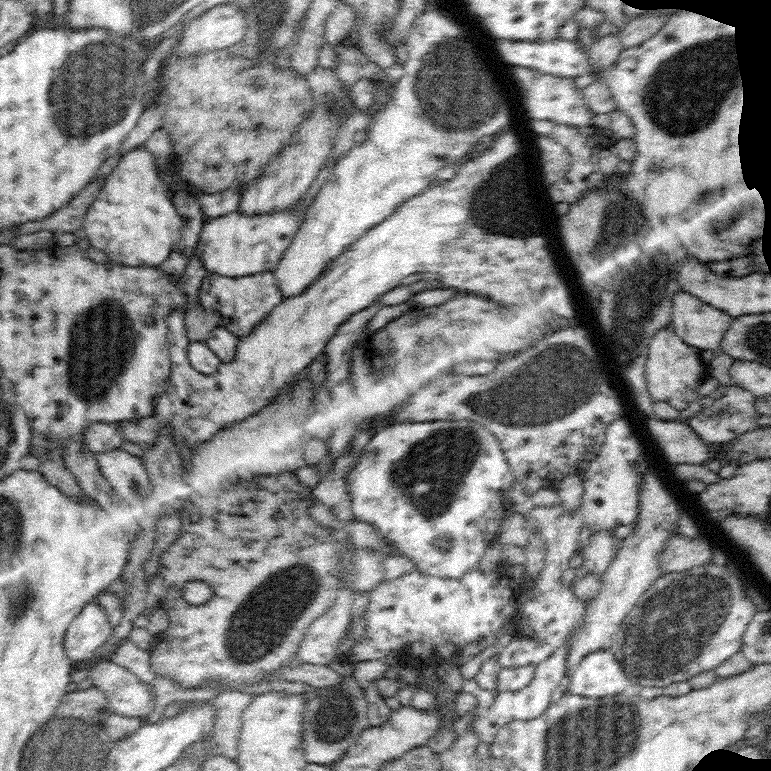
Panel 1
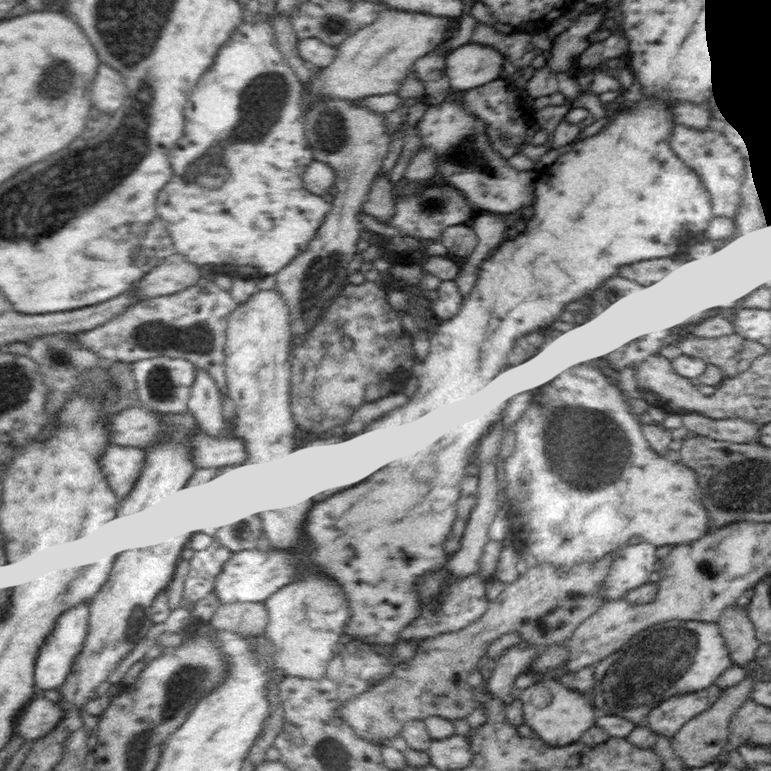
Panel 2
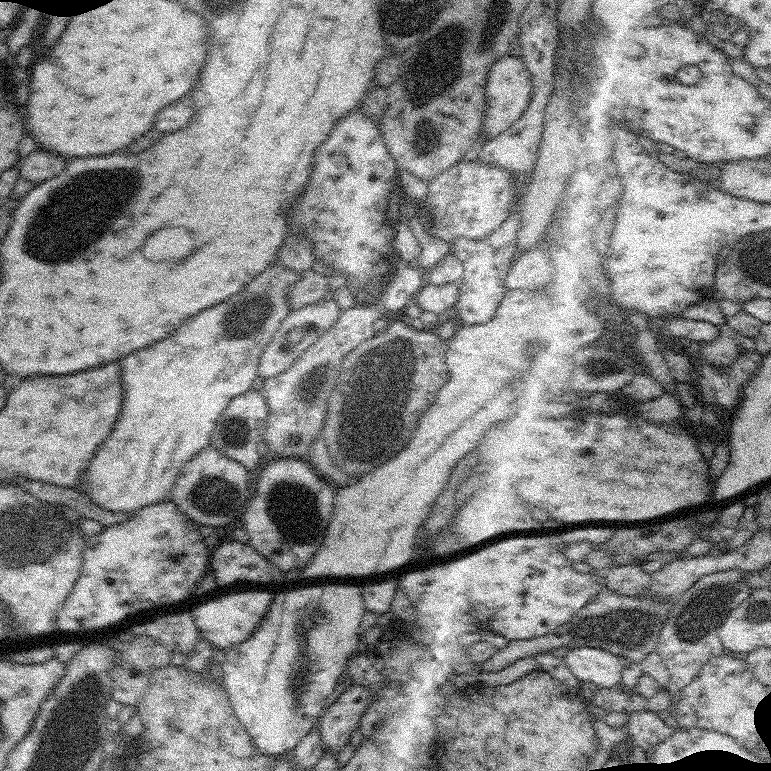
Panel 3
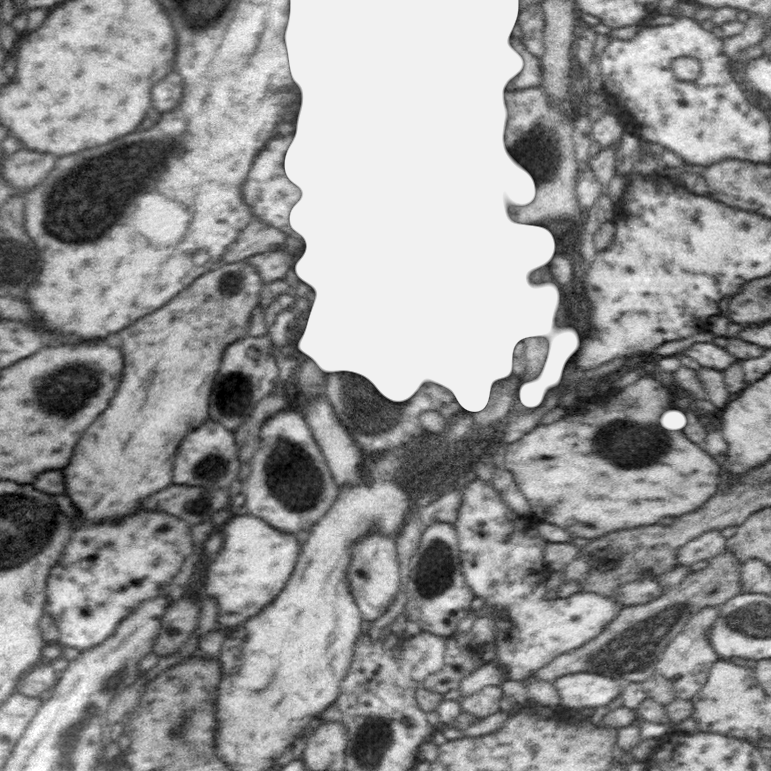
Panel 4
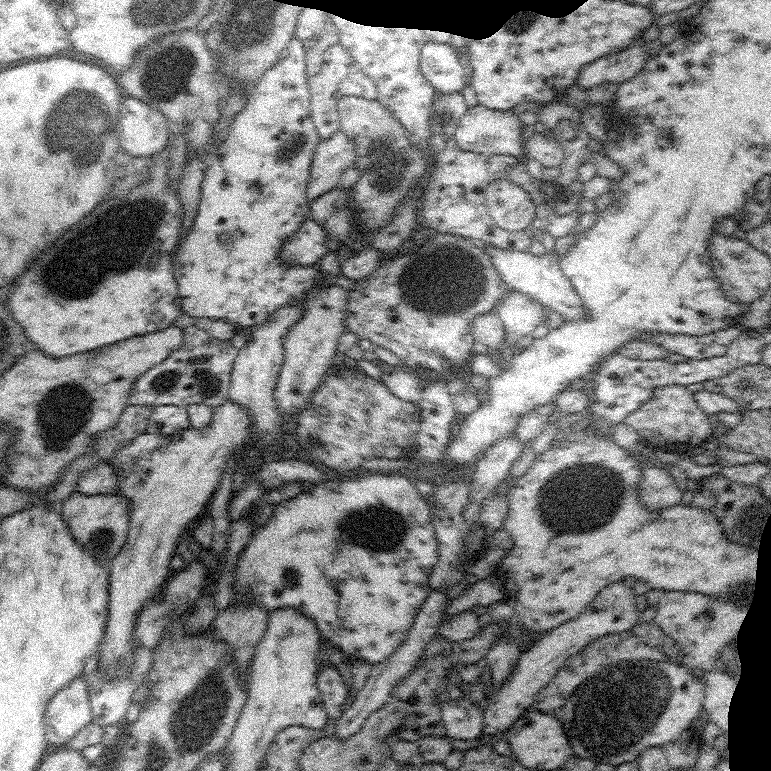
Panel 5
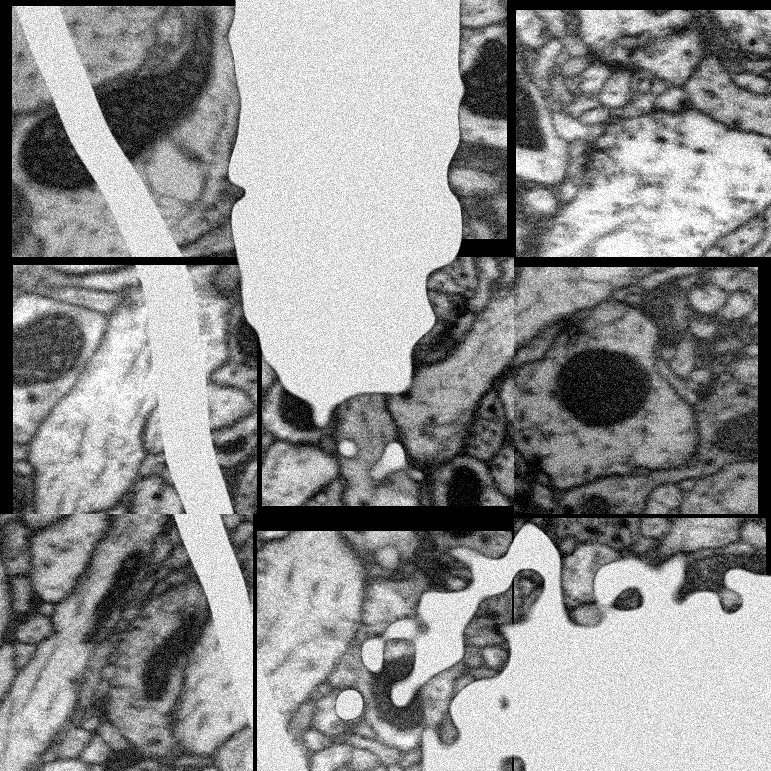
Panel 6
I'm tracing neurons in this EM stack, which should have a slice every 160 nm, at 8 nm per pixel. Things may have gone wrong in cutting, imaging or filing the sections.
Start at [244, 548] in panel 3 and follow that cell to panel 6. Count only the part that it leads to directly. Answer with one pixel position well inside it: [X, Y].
[289, 476]

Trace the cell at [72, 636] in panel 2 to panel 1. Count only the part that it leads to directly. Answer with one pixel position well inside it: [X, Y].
[89, 631]

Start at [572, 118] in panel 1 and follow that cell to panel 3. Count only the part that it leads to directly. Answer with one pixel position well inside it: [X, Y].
[508, 92]

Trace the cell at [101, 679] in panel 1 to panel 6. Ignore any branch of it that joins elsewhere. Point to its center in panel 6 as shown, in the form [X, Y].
[31, 630]

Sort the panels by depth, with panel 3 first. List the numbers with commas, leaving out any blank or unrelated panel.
3, 4, 6, 2, 5, 1

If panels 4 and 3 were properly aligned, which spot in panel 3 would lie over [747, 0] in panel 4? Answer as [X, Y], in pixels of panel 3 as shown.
[749, 2]

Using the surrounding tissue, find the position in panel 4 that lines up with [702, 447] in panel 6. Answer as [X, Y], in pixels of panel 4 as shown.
[735, 499]

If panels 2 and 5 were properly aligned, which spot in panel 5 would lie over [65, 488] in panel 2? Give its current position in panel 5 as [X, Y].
[57, 543]

